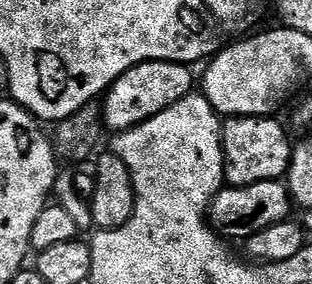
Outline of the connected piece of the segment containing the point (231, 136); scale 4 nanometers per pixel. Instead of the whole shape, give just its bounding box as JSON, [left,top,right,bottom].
[221,116,294,186]

